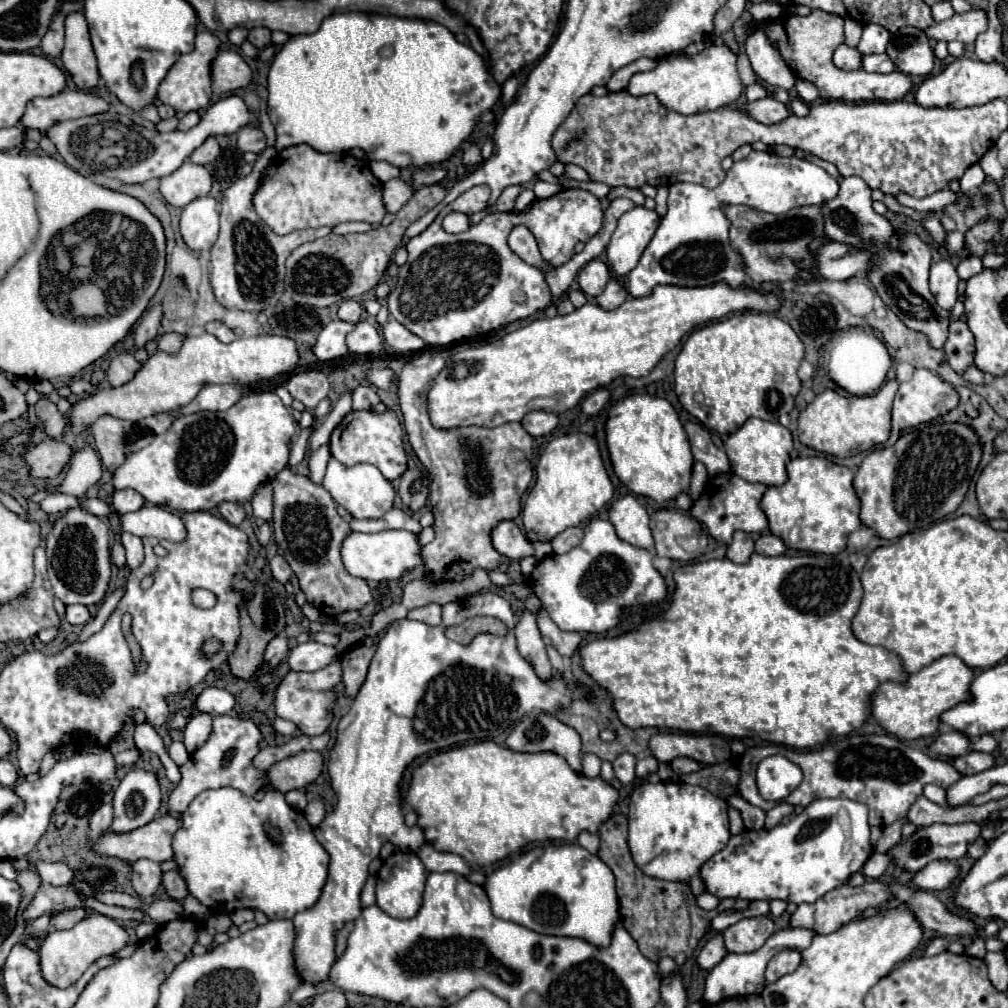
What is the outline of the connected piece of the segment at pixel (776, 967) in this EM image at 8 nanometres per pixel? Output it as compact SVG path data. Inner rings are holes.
M783 950L779 954L775 954L765 970L765 978L767 982L775 982L785 974L791 974L797 970L797 966L801 964L801 952L797 950Z

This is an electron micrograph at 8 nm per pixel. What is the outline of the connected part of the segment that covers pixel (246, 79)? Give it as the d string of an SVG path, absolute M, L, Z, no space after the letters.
M219 52L219 56L213 60L213 92L223 96L229 92L235 92L239 88L249 86L253 80L253 72L249 64L237 54L237 52Z

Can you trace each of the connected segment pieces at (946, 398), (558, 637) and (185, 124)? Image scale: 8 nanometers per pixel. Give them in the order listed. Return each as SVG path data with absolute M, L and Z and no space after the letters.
M917 368L913 372L913 378L907 382L899 384L899 390L895 394L895 404L893 404L893 432L905 430L905 428L913 428L921 422L929 422L937 416L947 414L951 408L955 408L959 402L959 394L957 390L947 384L945 380L941 380L937 374L933 374L927 368Z
M541 612L541 614L537 616L537 624L539 624L539 630L541 630L541 636L543 636L545 644L555 646L561 656L571 658L571 656L577 652L579 644L583 642L581 634L559 630L557 624L547 616L547 612Z
M187 112L187 114L183 114L181 116L181 120L179 120L179 130L191 130L193 126L197 126L199 124L199 114L197 112Z

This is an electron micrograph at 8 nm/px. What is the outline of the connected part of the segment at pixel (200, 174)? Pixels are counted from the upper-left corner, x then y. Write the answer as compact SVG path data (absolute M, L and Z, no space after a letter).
M185 160L181 168L177 168L173 174L161 178L159 190L169 204L185 208L191 200L207 196L211 184L213 178L205 166Z

